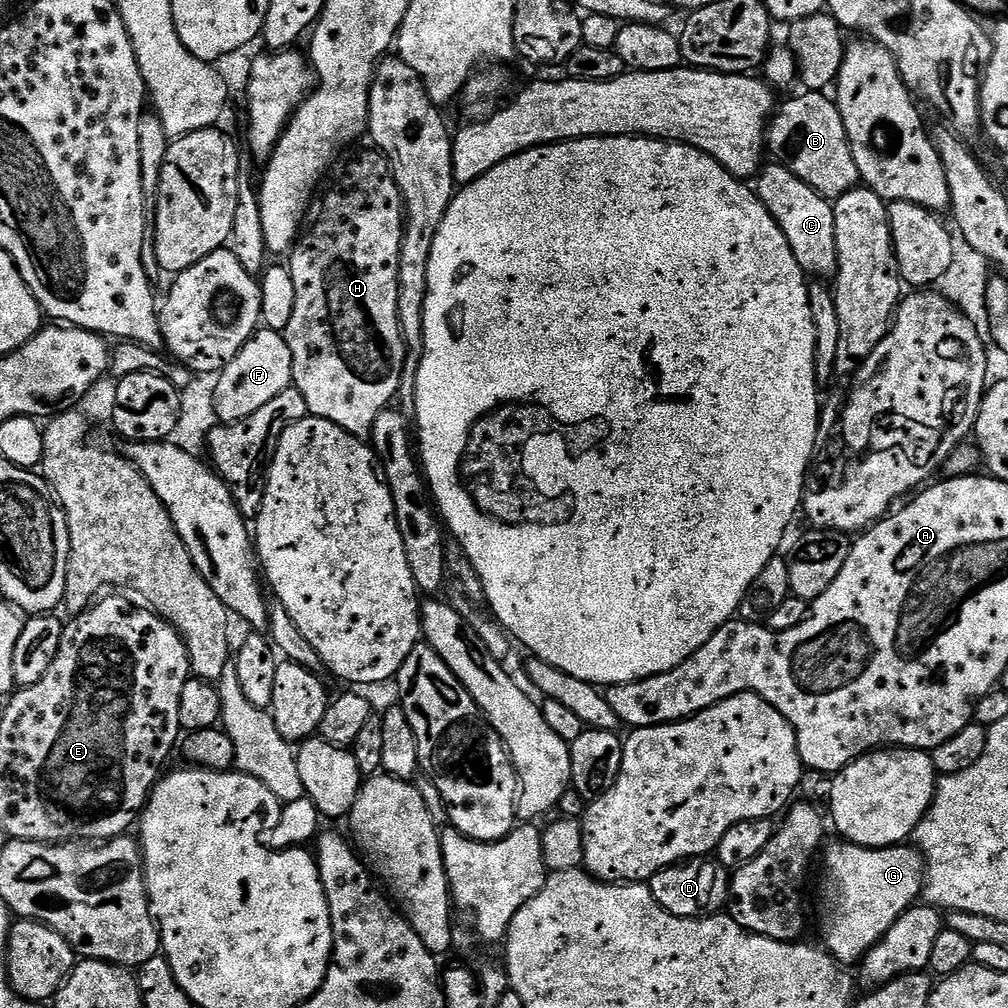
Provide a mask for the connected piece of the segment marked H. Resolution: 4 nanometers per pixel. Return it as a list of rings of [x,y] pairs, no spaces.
[[[371,151],[362,153],[349,166],[340,185],[325,194],[316,221],[307,225],[306,231],[292,246],[286,267],[294,282],[296,299],[289,325],[282,333],[284,341],[290,346],[293,385],[302,398],[306,398],[309,413],[326,418],[342,426],[342,430],[352,436],[361,438],[371,437],[378,414],[386,411],[397,399],[404,358],[398,318],[399,250],[404,234],[404,202],[388,161],[379,151]]]

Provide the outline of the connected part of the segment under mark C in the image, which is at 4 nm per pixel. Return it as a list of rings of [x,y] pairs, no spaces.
[[[775,162],[765,163],[761,167],[754,180],[754,191],[766,206],[766,210],[770,210],[774,222],[778,222],[782,234],[786,234],[786,242],[790,242],[790,250],[794,250],[794,258],[798,258],[798,266],[802,266],[805,274],[809,277],[835,277],[833,201],[820,196],[813,188],[806,186],[802,178],[790,174],[790,170]]]

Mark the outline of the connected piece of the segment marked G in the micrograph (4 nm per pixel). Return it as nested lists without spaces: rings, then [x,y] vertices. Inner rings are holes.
[[[843,838],[837,841],[837,844],[829,843],[822,852],[824,873],[820,876],[820,932],[824,935],[823,947],[833,958],[840,961],[841,965],[856,966],[883,938],[886,930],[890,930],[890,926],[898,922],[898,918],[905,910],[913,907],[921,899],[926,869],[923,856],[912,846],[863,848],[861,844],[849,844]]]

